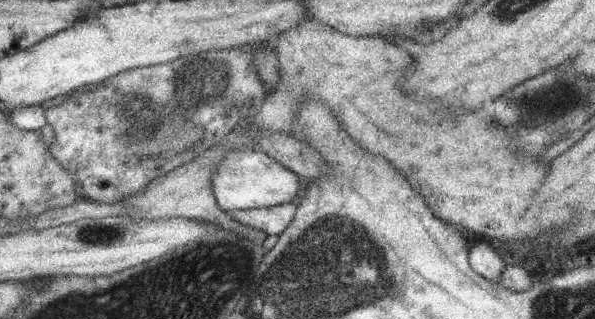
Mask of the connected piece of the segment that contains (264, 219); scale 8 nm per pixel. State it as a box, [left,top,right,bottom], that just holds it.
[225,202,295,235]

